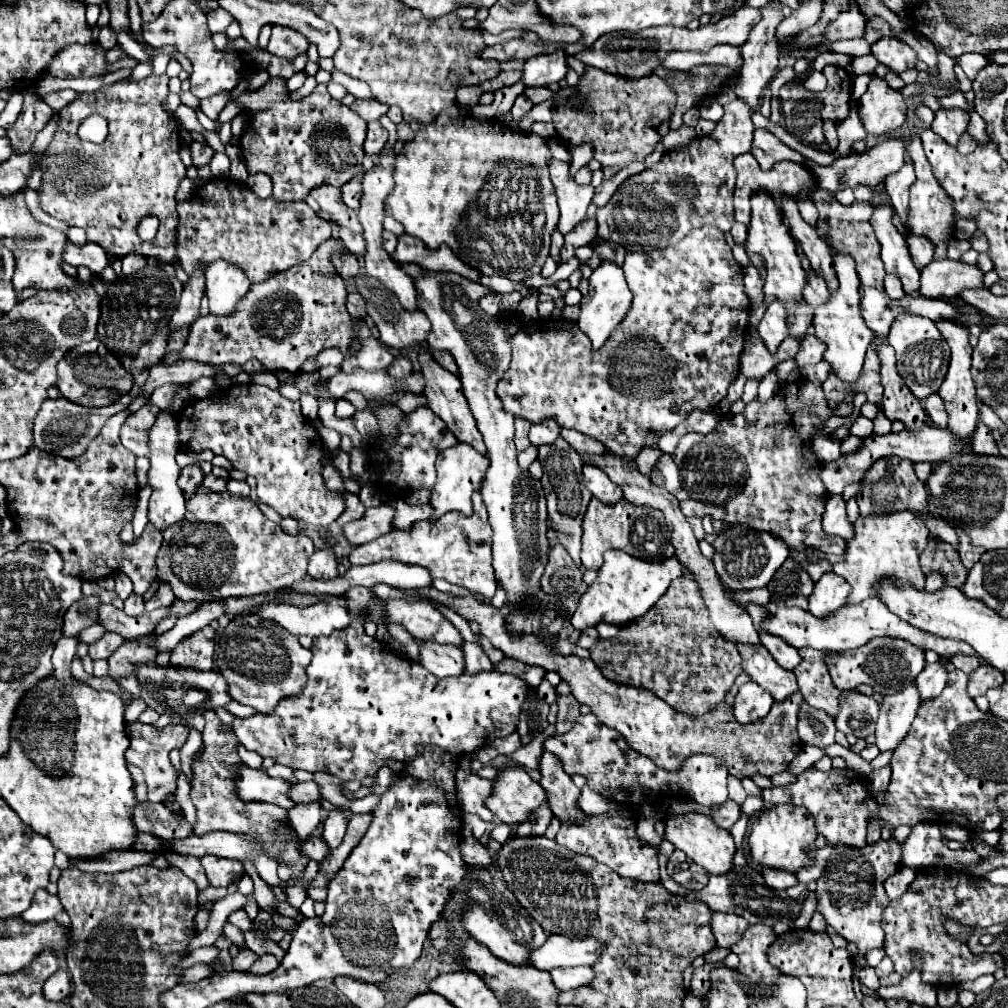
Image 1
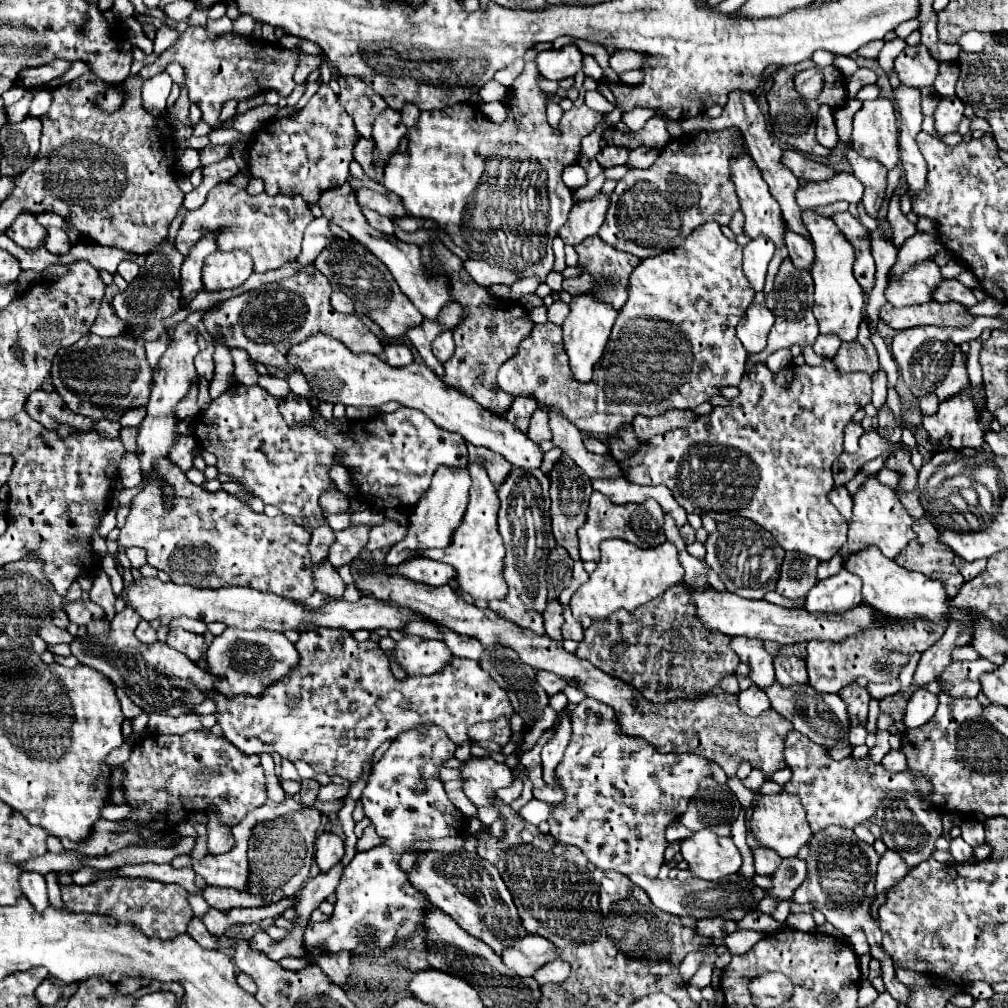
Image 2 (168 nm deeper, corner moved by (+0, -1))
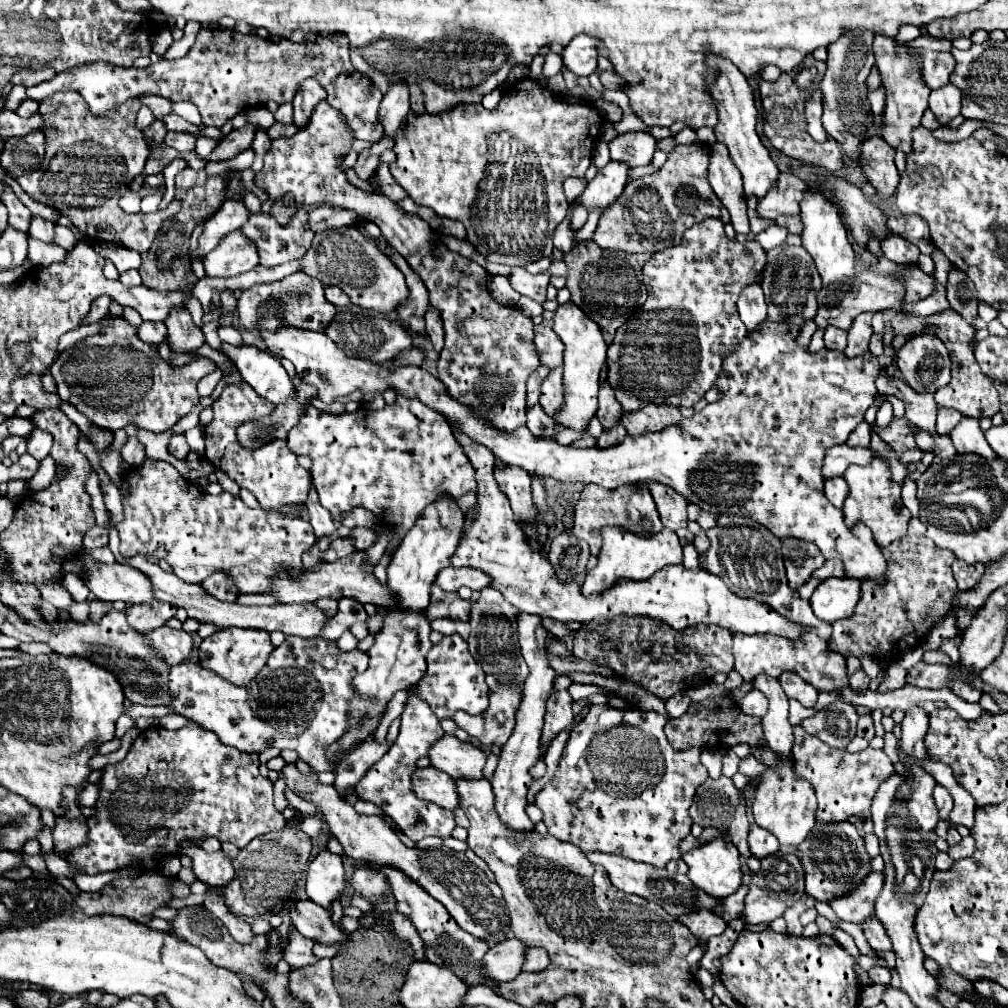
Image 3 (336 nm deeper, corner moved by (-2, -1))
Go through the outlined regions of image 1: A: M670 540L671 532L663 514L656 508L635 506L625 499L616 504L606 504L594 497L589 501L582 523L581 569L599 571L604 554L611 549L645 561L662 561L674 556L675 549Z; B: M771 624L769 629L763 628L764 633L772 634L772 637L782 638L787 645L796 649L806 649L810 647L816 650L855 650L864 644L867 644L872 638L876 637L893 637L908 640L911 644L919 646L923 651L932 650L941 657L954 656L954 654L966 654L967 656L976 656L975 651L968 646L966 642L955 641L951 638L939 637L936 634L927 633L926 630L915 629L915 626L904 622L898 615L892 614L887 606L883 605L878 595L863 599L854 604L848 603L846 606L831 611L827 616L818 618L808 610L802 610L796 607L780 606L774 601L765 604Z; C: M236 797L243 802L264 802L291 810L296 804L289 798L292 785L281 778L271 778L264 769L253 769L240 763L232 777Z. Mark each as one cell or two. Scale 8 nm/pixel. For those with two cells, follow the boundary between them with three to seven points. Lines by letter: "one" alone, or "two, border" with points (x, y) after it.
A: one
B: one
C: one

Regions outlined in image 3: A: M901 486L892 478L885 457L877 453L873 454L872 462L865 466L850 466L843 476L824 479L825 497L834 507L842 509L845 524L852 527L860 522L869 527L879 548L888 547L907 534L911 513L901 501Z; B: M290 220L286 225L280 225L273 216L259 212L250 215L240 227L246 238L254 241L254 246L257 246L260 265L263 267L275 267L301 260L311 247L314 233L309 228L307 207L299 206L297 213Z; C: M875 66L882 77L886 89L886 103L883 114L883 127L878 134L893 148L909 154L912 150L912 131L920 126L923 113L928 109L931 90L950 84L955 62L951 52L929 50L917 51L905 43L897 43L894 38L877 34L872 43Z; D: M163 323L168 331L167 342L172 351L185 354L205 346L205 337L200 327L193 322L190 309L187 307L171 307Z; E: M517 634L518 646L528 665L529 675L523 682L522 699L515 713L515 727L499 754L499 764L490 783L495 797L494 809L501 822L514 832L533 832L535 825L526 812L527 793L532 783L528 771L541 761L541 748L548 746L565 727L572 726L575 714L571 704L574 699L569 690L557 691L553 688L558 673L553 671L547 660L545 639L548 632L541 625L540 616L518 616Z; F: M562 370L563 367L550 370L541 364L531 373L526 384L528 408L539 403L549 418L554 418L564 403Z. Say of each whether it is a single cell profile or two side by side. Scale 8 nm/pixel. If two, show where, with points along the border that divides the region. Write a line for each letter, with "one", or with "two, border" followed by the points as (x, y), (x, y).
A: two, border (843, 476), (842, 478), (847, 485), (848, 493), (842, 502), (842, 508)
B: one
C: two, border (920, 52), (921, 79), (932, 89)
D: one
E: two, border (553, 688), (545, 702), (545, 712), (539, 739), (541, 747)
F: two, border (550, 370), (539, 387), (539, 402)

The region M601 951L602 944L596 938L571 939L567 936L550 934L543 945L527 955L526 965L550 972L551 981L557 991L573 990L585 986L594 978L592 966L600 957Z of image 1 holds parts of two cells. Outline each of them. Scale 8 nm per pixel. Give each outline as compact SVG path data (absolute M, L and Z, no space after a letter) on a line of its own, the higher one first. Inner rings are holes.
M550 934L543 945L527 955L526 965L546 972L557 967L592 967L601 951L602 944L596 938L571 939Z
M591 966L557 967L550 970L550 978L557 991L573 990L585 986L594 978Z

